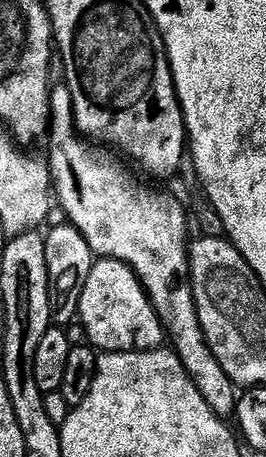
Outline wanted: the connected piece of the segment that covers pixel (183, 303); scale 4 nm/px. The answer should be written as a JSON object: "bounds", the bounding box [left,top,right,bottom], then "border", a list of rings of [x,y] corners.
{"bounds":[162,267,238,420],"border":[[[176,267],[170,287],[168,287],[168,301],[170,301],[170,323],[163,323],[162,327],[166,334],[172,338],[171,346],[180,356],[182,365],[188,376],[192,378],[193,385],[202,393],[206,405],[222,420],[231,420],[231,415],[236,411],[236,394],[238,388],[232,383],[230,377],[223,372],[222,366],[215,360],[210,347],[206,343],[206,337],[199,325],[198,313],[195,309],[195,299],[192,296],[192,283],[189,269]]]}

